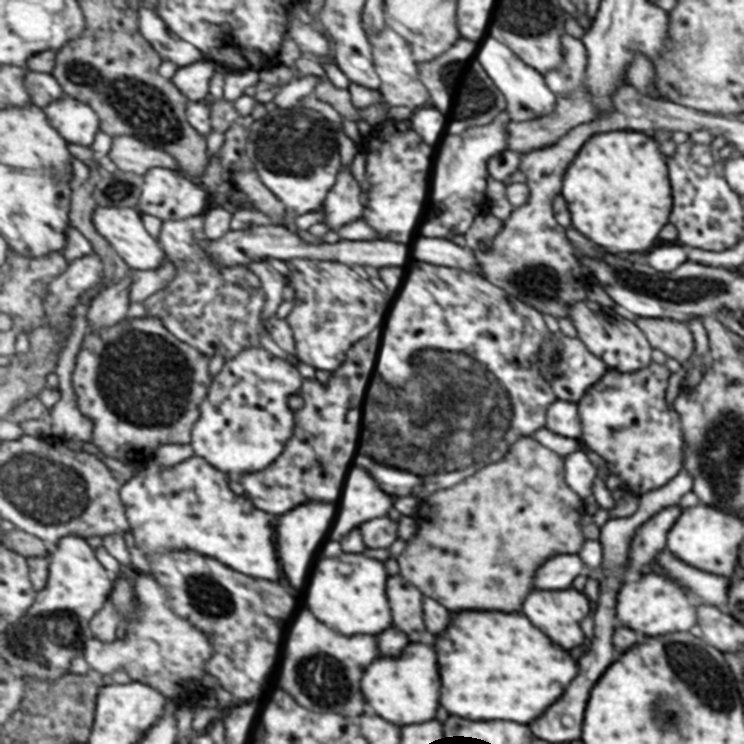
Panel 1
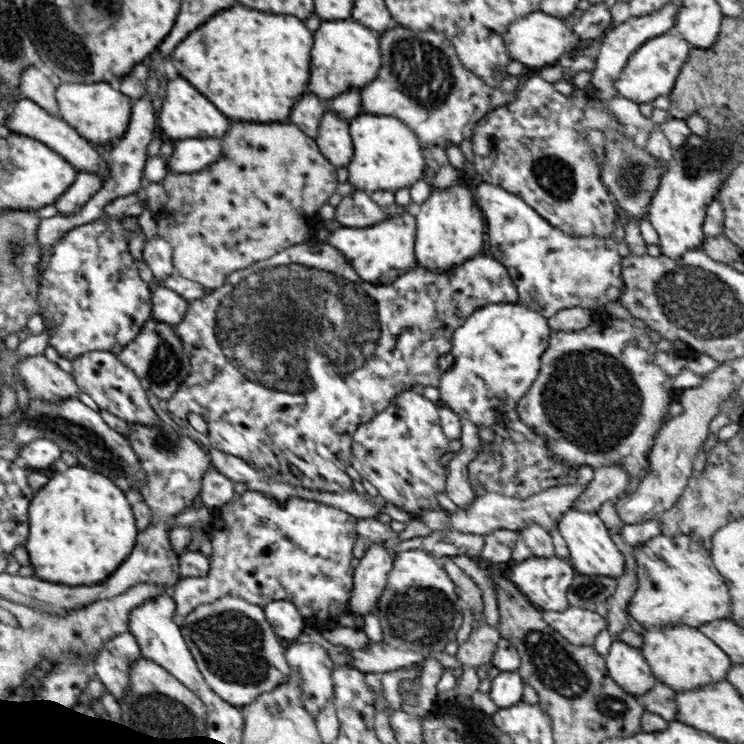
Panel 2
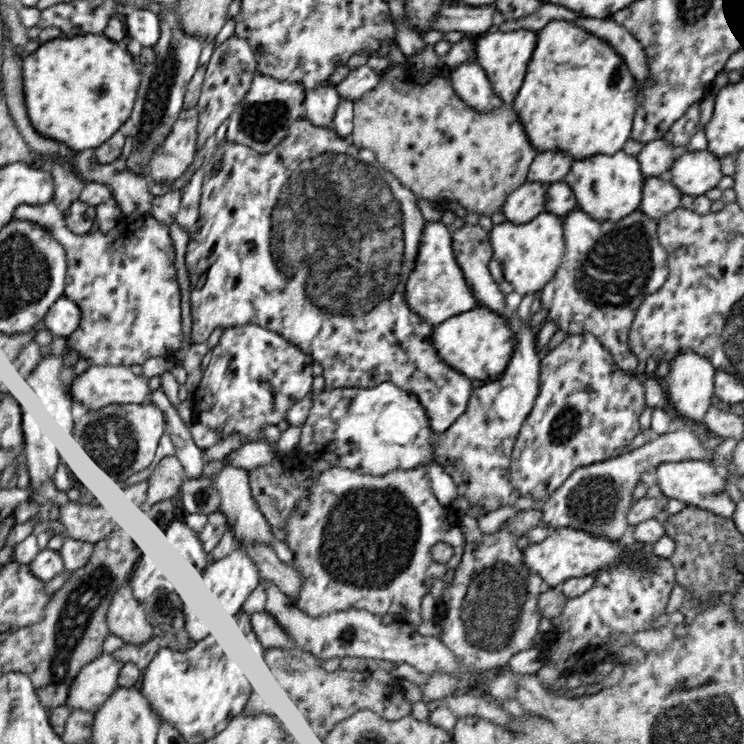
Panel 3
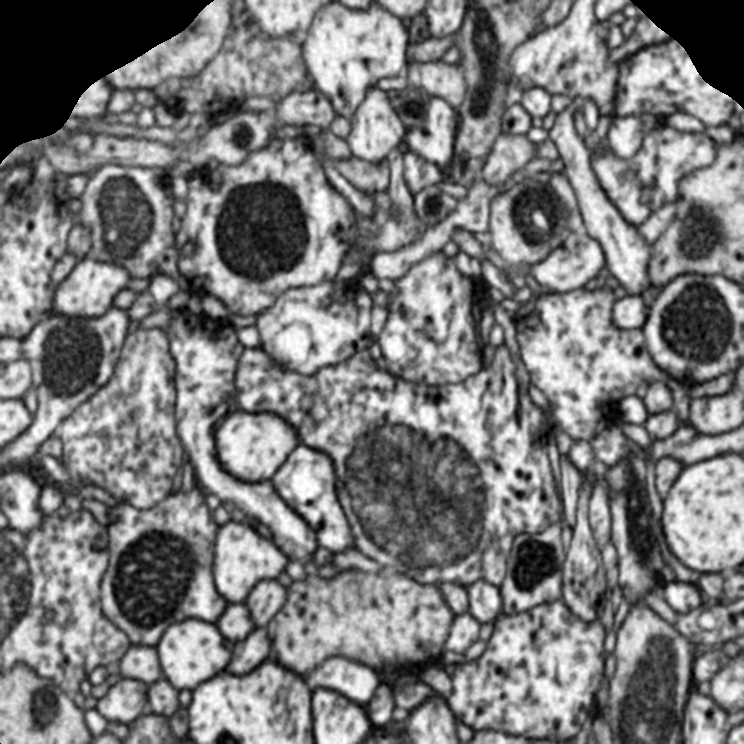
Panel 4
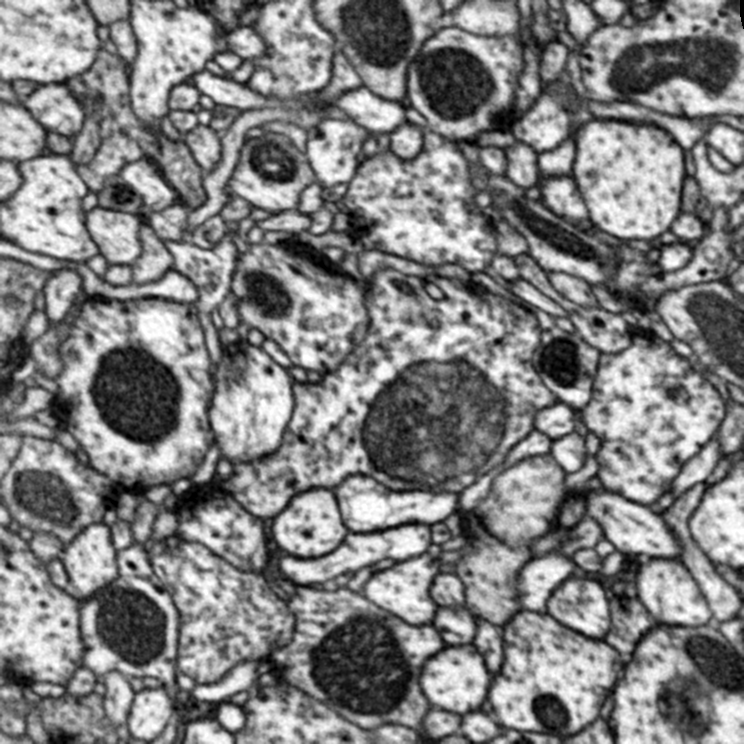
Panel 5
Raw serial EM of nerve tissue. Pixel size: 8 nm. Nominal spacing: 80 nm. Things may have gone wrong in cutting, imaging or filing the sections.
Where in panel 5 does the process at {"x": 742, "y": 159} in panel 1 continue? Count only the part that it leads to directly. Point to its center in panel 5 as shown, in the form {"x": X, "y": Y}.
{"x": 732, "y": 146}

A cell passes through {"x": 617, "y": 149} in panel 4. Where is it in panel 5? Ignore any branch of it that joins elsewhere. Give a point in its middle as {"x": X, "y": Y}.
{"x": 245, "y": 42}

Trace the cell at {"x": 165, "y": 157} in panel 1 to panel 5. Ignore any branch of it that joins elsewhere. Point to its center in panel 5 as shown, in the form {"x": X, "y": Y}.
{"x": 121, "y": 149}

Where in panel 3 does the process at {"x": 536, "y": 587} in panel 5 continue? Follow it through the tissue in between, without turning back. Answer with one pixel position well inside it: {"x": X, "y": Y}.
{"x": 470, "y": 82}

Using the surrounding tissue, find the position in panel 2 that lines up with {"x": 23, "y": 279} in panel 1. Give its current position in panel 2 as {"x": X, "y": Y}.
{"x": 696, "y": 511}

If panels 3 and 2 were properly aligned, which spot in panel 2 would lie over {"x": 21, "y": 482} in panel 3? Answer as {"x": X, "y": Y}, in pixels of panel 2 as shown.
{"x": 420, "y": 690}

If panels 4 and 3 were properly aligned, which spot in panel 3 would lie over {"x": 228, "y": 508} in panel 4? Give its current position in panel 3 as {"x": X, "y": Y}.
{"x": 517, "y": 298}

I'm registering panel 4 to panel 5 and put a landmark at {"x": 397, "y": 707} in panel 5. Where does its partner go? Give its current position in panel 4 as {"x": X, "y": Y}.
{"x": 140, "y": 626}

